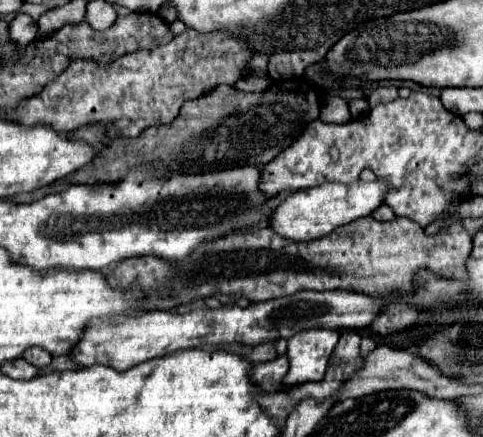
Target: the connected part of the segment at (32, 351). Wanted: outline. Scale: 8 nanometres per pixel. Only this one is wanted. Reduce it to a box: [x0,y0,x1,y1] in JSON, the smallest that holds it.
[23,348,51,368]

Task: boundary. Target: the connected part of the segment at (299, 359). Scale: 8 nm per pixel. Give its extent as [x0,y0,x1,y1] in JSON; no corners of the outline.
[281,330,339,384]

